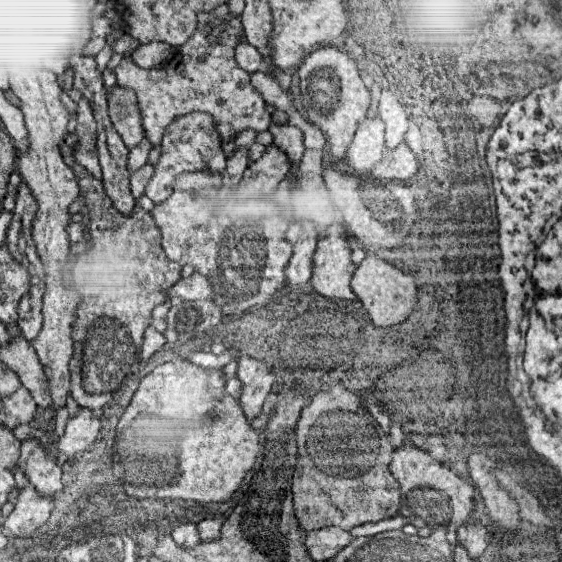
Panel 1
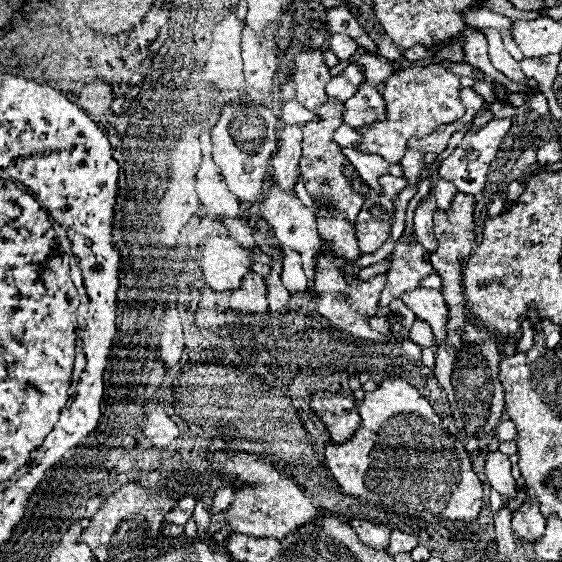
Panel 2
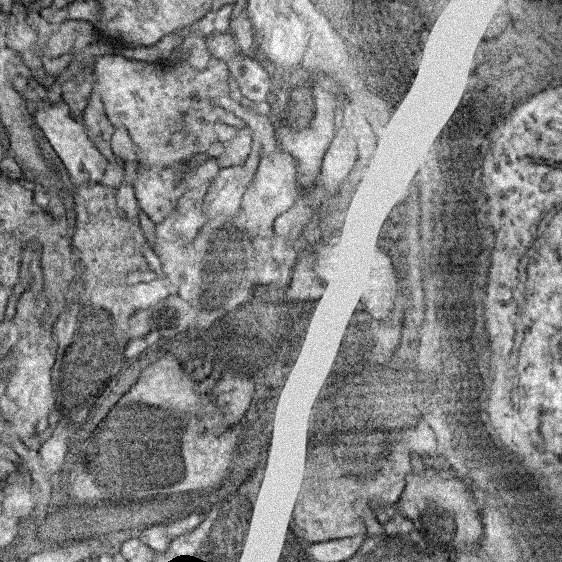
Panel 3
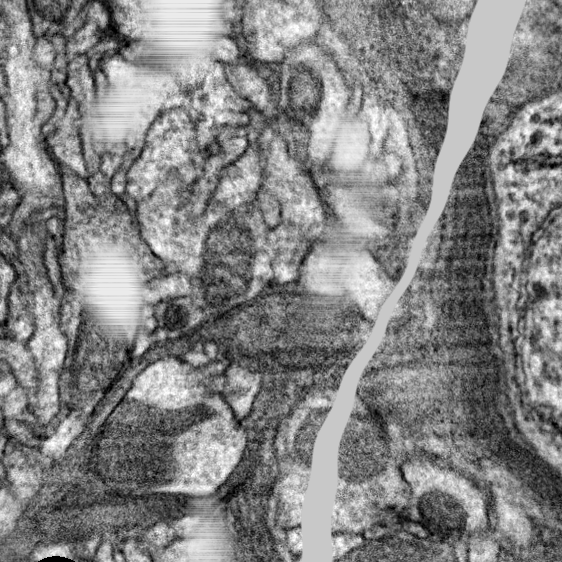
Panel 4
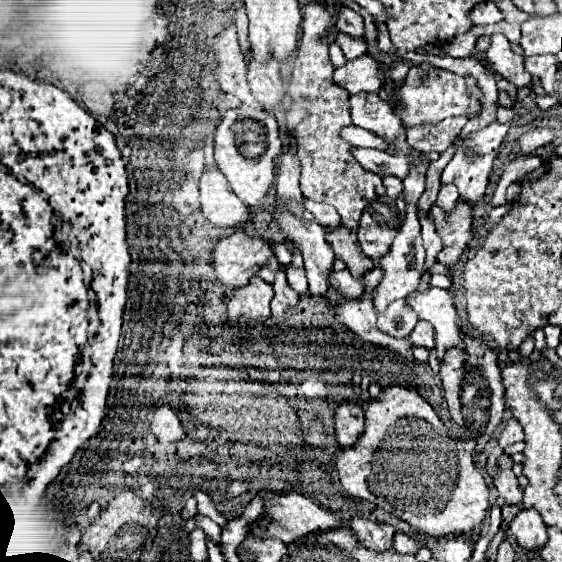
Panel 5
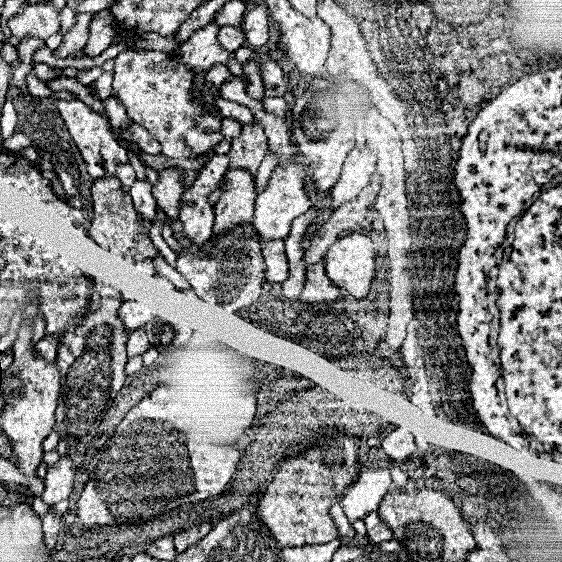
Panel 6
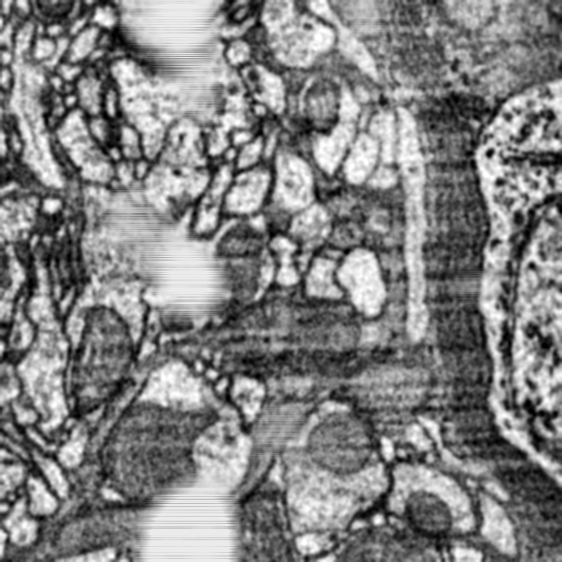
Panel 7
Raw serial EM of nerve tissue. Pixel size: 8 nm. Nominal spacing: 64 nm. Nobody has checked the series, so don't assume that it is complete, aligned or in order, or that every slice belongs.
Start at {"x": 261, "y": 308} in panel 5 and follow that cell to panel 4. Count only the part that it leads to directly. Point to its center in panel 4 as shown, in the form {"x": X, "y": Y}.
{"x": 318, "y": 273}

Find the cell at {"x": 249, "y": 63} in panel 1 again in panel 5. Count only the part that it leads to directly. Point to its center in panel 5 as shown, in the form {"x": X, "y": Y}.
{"x": 351, "y": 47}

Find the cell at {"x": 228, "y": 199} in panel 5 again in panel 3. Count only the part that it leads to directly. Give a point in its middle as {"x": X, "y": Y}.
{"x": 343, "y": 156}

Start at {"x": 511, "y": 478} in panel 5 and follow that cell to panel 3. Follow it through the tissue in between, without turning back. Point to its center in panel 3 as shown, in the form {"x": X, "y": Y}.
{"x": 53, "y": 451}

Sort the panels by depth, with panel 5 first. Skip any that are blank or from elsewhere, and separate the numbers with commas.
5, 2, 6, 3, 7, 4, 1

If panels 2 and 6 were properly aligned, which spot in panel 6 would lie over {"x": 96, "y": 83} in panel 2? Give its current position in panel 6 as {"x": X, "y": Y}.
{"x": 469, "y": 75}

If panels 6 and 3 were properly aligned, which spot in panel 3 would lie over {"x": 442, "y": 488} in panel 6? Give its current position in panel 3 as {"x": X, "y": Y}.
{"x": 456, "y": 480}

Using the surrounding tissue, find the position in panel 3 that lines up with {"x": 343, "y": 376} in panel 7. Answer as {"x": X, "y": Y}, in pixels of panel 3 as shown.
{"x": 360, "y": 383}

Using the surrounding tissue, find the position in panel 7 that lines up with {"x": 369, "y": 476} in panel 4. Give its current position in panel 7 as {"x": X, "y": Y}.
{"x": 357, "y": 472}

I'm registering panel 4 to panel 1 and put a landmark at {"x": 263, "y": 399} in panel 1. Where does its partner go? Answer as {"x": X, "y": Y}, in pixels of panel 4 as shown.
{"x": 254, "y": 396}

